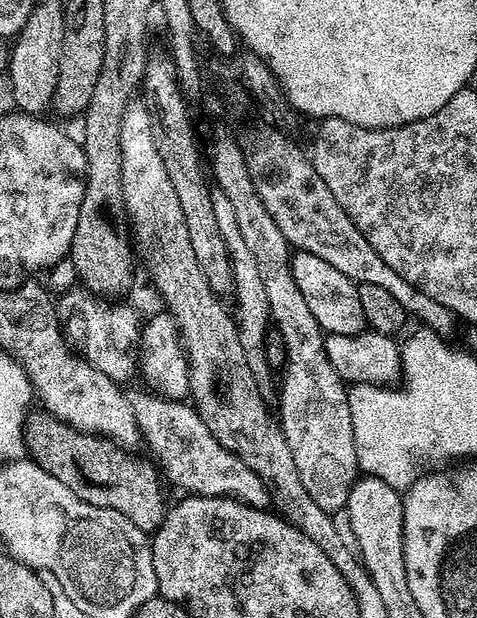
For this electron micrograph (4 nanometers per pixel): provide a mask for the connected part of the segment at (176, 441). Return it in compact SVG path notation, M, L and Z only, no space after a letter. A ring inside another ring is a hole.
M160 393L149 394L133 394L130 400L143 442L146 445L148 442L151 458L158 464L165 480L168 478L184 493L225 495L251 507L264 509L269 506L269 484L261 480L253 469L248 469L230 449L218 443L191 402L168 399Z

